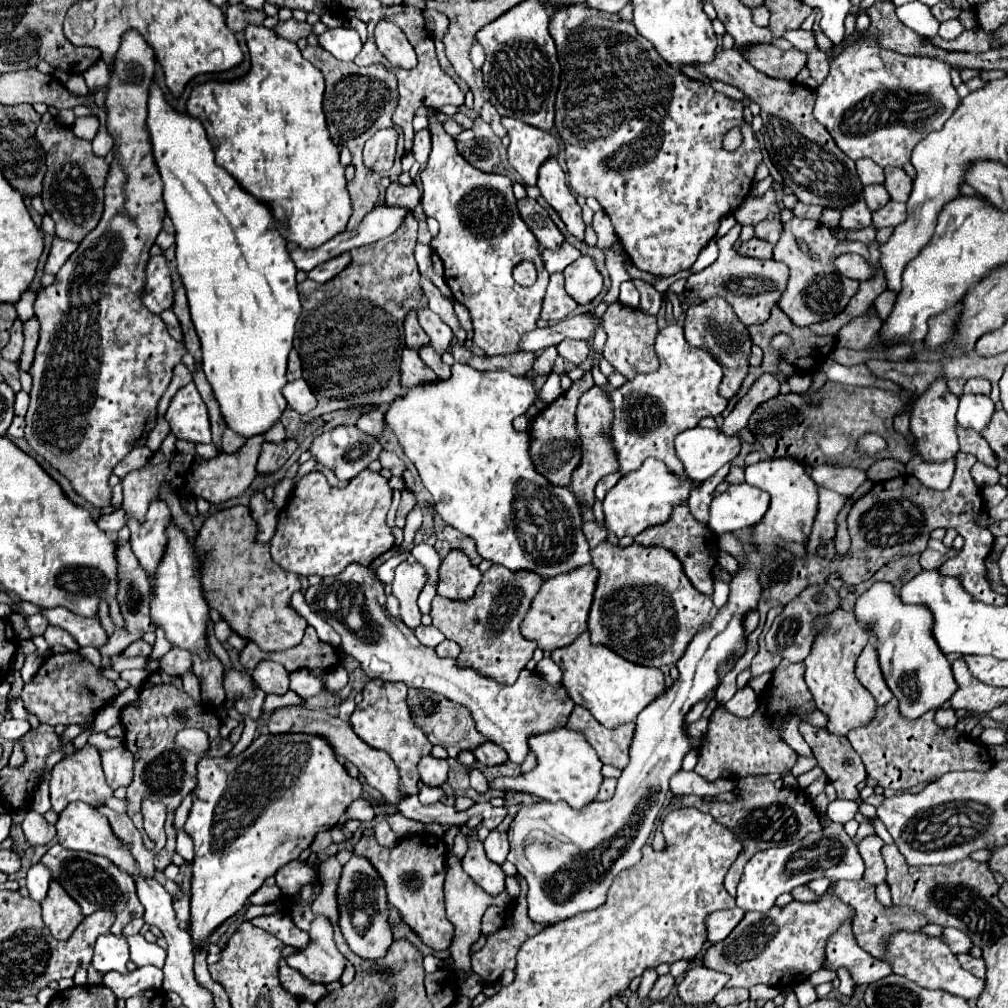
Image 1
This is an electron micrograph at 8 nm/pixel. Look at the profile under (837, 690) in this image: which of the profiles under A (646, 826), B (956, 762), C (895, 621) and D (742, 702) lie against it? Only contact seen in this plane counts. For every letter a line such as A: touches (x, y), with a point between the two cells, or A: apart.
A: apart
B: touches (865, 723)
C: touches (861, 626)
D: apart

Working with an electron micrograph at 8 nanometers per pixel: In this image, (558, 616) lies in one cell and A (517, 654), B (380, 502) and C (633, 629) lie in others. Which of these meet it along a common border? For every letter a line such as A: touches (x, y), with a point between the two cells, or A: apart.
A: touches (526, 614)
B: apart
C: touches (594, 593)

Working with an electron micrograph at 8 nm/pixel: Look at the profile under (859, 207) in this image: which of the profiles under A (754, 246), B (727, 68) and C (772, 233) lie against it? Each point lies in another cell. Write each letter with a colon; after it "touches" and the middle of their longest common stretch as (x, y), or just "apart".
A: apart
B: touches (851, 202)
C: apart

